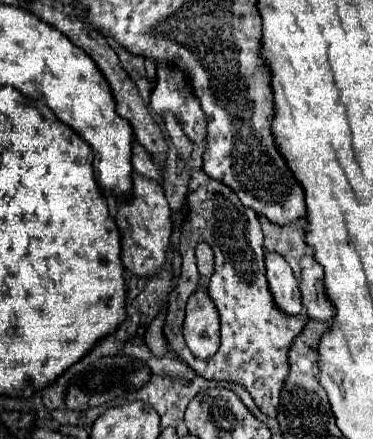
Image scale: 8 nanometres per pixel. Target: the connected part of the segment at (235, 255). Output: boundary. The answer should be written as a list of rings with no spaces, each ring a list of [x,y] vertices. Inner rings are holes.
[[[202,169],[190,173],[188,183],[188,209],[190,217],[182,227],[180,255],[182,271],[180,279],[168,297],[168,315],[164,323],[164,335],[170,347],[202,377],[208,381],[234,381],[244,385],[256,405],[268,417],[276,417],[282,383],[288,375],[288,349],[294,337],[302,331],[304,319],[288,317],[280,313],[272,301],[265,270],[265,250],[262,245],[262,229],[256,211],[244,207],[236,193],[224,183],[208,177]],[[198,243],[208,243],[214,251],[214,273],[210,277],[208,293],[220,311],[222,343],[214,357],[200,361],[192,357],[182,337],[184,307],[188,297],[196,291],[198,269],[194,249]]]

